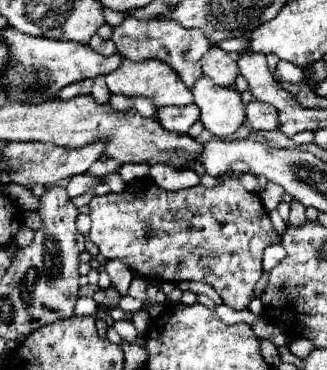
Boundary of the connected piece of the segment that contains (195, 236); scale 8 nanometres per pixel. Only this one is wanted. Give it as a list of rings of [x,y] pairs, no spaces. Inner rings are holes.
[[[222,176],[224,182],[216,188],[194,186],[178,192],[166,192],[156,186],[150,178],[128,184],[120,194],[94,196],[90,206],[92,230],[88,238],[96,242],[106,258],[120,258],[134,274],[164,282],[204,282],[210,284],[226,306],[246,308],[252,300],[252,290],[262,276],[262,252],[266,246],[280,242],[276,230],[270,224],[268,212],[264,210],[258,196],[248,192],[238,178]],[[146,224],[152,228],[152,236],[144,236]]]

